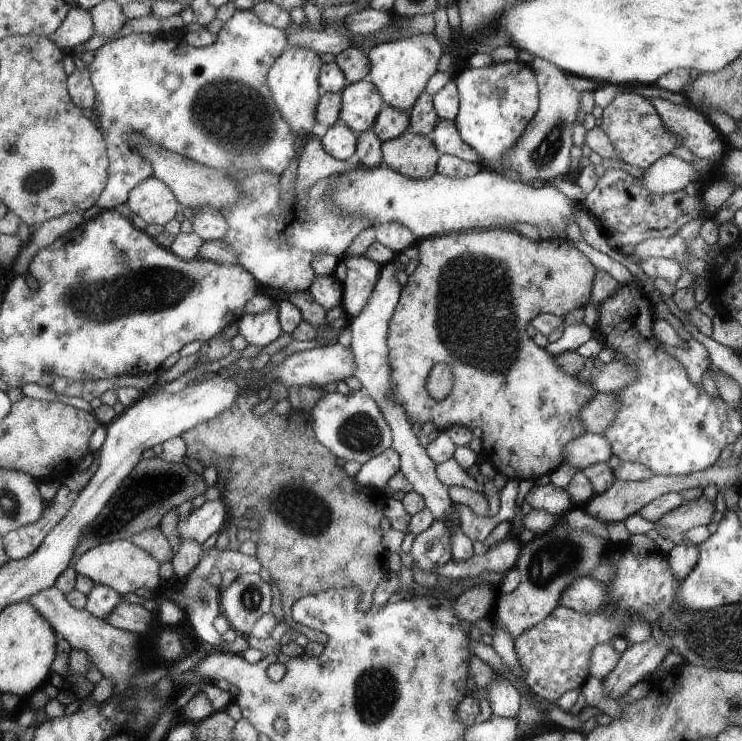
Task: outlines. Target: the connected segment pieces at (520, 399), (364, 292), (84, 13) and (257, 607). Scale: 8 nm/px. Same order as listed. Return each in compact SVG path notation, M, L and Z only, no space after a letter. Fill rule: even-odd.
M476 229L471 231L462 231L459 233L450 233L440 236L433 236L422 239L416 243L419 249L419 264L416 271L408 277L408 283L402 287L400 300L396 305L396 310L390 319L388 325L388 362L390 362L390 378L392 378L392 396L396 402L400 402L406 410L406 416L412 424L434 424L436 433L447 431L448 428L454 426L466 426L471 431L479 433L485 442L485 462L490 462L496 472L507 476L509 479L516 479L525 486L533 483L539 477L552 474L562 463L564 463L564 448L566 444L574 442L574 438L584 436L586 430L582 428L582 420L578 420L578 412L582 412L582 406L586 402L592 400L592 396L596 396L598 392L592 388L590 380L582 382L578 376L572 376L568 372L564 372L562 368L558 368L558 364L552 360L552 356L538 348L534 344L528 334L526 334L526 326L528 322L532 322L539 314L548 313L555 317L564 317L572 310L580 311L590 302L588 296L591 297L590 286L592 286L592 278L596 267L592 266L592 262L582 254L576 246L572 246L568 239L562 239L560 246L560 238L542 239L542 242L534 242L528 240L526 236L512 229ZM442 363L450 366L452 376L454 376L454 386L452 392L444 398L444 400L434 400L426 390L426 381L430 370L435 364Z
M341 256L347 266L347 277L344 281L344 299L342 308L348 320L354 320L362 308L366 308L366 302L372 296L372 290L381 275L381 265L376 264L364 256Z
M80 7L70 11L58 30L49 38L62 50L73 52L78 45L83 45L94 36L94 22L90 12Z
M242 573L220 593L221 613L236 633L249 637L258 618L270 611L272 590L259 574Z

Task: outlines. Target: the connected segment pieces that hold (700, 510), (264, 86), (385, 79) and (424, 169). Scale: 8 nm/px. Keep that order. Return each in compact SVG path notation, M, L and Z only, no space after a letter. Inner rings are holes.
M702 494L696 499L687 500L672 512L664 514L655 524L657 530L664 526L664 528L668 527L684 533L695 526L711 524L715 512L716 502L709 500L705 494Z
M237 10L230 20L223 22L222 28L218 32L218 39L211 45L205 47L194 47L189 45L185 47L185 38L182 38L177 44L173 41L173 34L165 34L160 32L158 34L151 33L130 33L127 36L120 37L117 40L106 42L95 50L93 62L87 66L88 74L93 77L94 88L97 89L97 100L99 102L98 110L100 116L100 124L102 132L106 135L106 144L109 144L110 170L109 170L109 184L102 191L102 196L95 204L104 209L116 209L120 204L124 204L129 199L129 194L144 180L152 178L154 174L150 171L148 160L144 160L140 156L140 152L136 152L134 148L130 148L130 136L132 132L140 132L144 138L148 138L152 144L170 150L182 158L189 158L190 160L198 161L200 164L206 165L214 169L233 170L234 172L252 172L252 170L262 170L262 172L272 172L279 176L288 168L291 160L294 157L299 157L301 153L301 139L294 134L294 130L289 128L288 122L282 116L282 112L278 110L276 102L274 102L273 93L270 92L269 86L269 70L273 67L276 59L286 50L289 43L287 33L282 29L274 28L273 26L264 24L252 12L252 10L242 11Z
M412 36L402 40L378 43L368 52L372 84L382 88L381 96L386 96L386 104L403 111L410 110L424 92L426 82L436 74L440 57L444 54L440 42L432 36Z
M402 133L384 142L381 147L383 162L394 169L394 172L424 180L436 175L436 162L440 162L439 150L434 145L426 135Z

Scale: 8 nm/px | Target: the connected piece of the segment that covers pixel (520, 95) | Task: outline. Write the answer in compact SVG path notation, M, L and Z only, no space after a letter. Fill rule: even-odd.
M520 60L517 61L506 61L502 63L492 63L490 66L485 66L484 68L464 68L462 72L453 75L454 84L456 84L458 88L459 94L459 111L454 118L454 124L457 125L457 130L461 134L461 139L465 141L466 144L470 145L478 154L483 158L483 162L481 167L484 167L487 163L488 166L498 166L498 162L500 160L504 160L506 158L506 154L514 148L514 146L518 143L518 140L524 135L525 128L528 126L530 122L534 118L536 118L538 107L540 106L540 86L537 84L537 80L534 80L534 74L532 74L532 70L528 68L528 66L524 66L524 63Z

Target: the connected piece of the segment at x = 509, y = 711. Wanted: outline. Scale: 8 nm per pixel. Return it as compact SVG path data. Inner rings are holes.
M504 676L496 678L486 687L490 708L496 716L517 718L521 711L522 695L516 686Z

